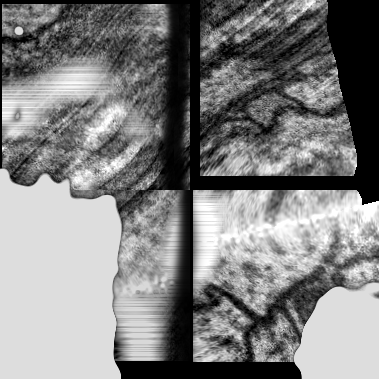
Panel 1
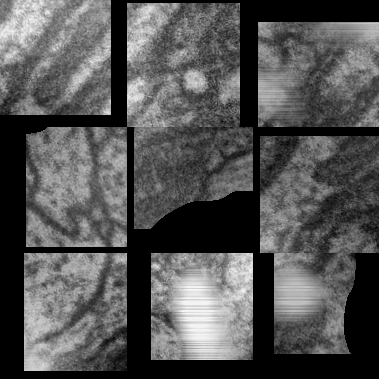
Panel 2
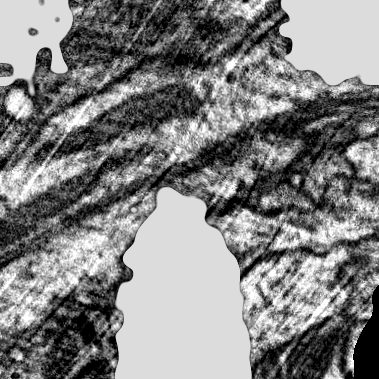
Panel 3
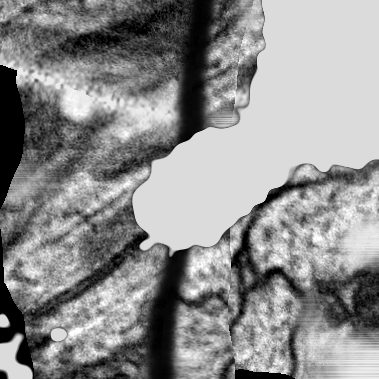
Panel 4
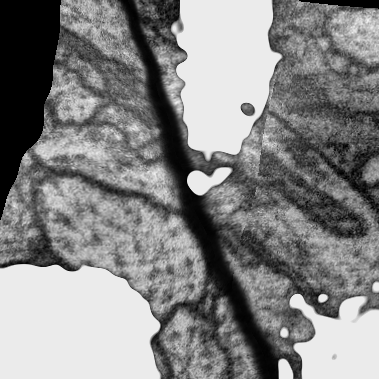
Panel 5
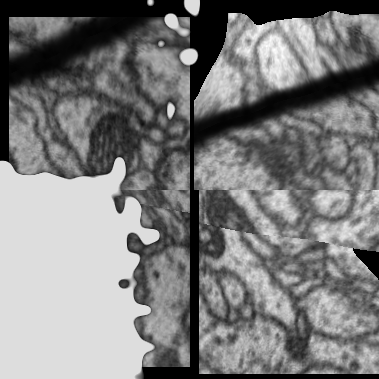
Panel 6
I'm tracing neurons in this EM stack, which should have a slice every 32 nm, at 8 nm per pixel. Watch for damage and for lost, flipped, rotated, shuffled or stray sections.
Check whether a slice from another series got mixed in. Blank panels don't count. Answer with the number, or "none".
6

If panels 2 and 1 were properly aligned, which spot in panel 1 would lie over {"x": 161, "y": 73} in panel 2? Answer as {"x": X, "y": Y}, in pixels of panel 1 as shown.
{"x": 45, "y": 149}

